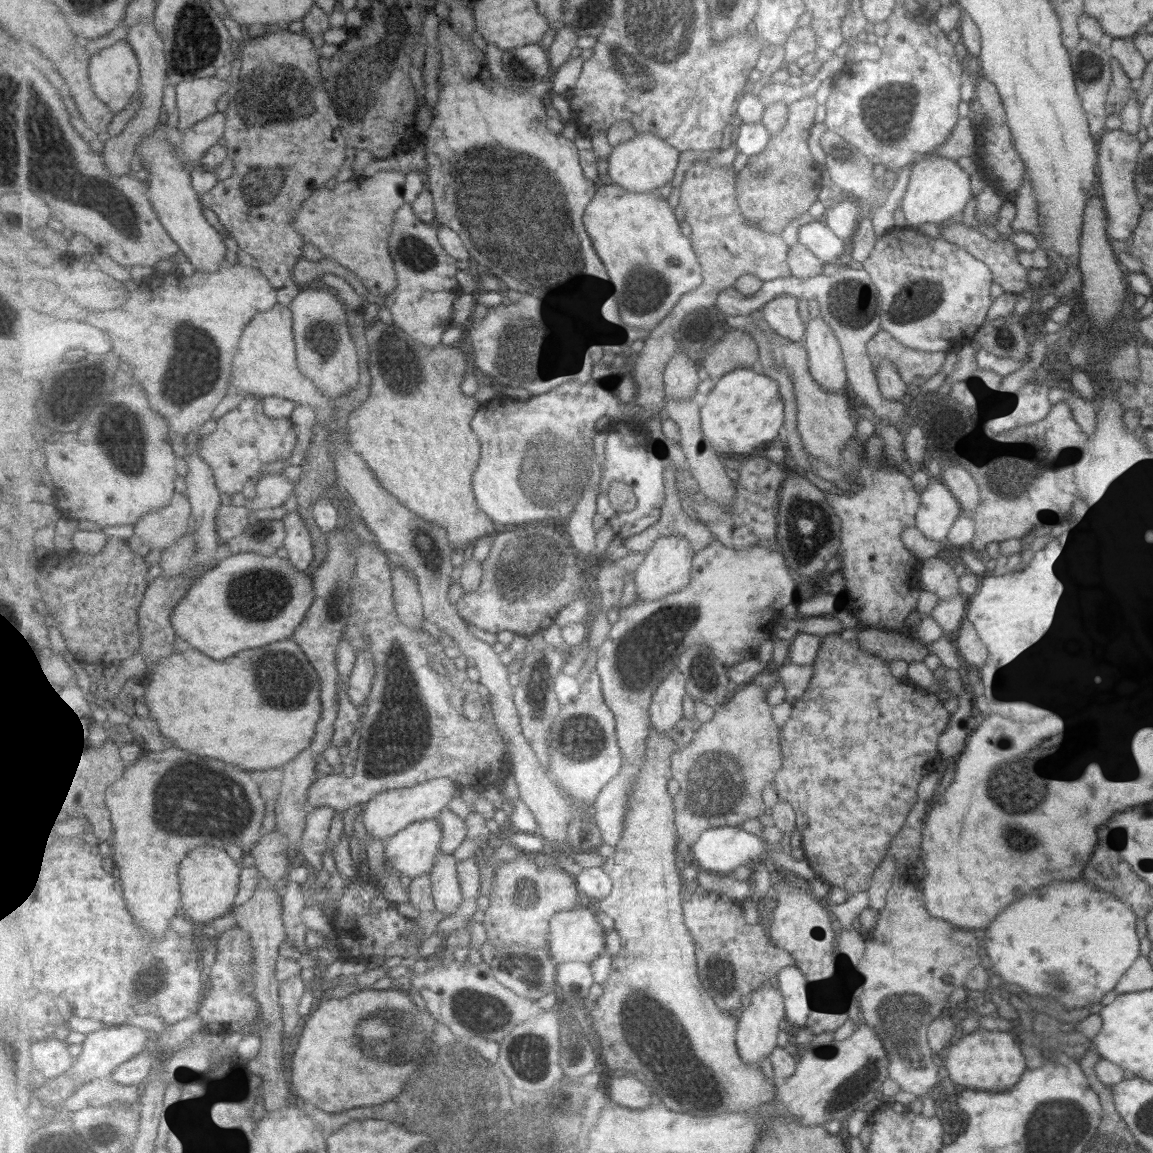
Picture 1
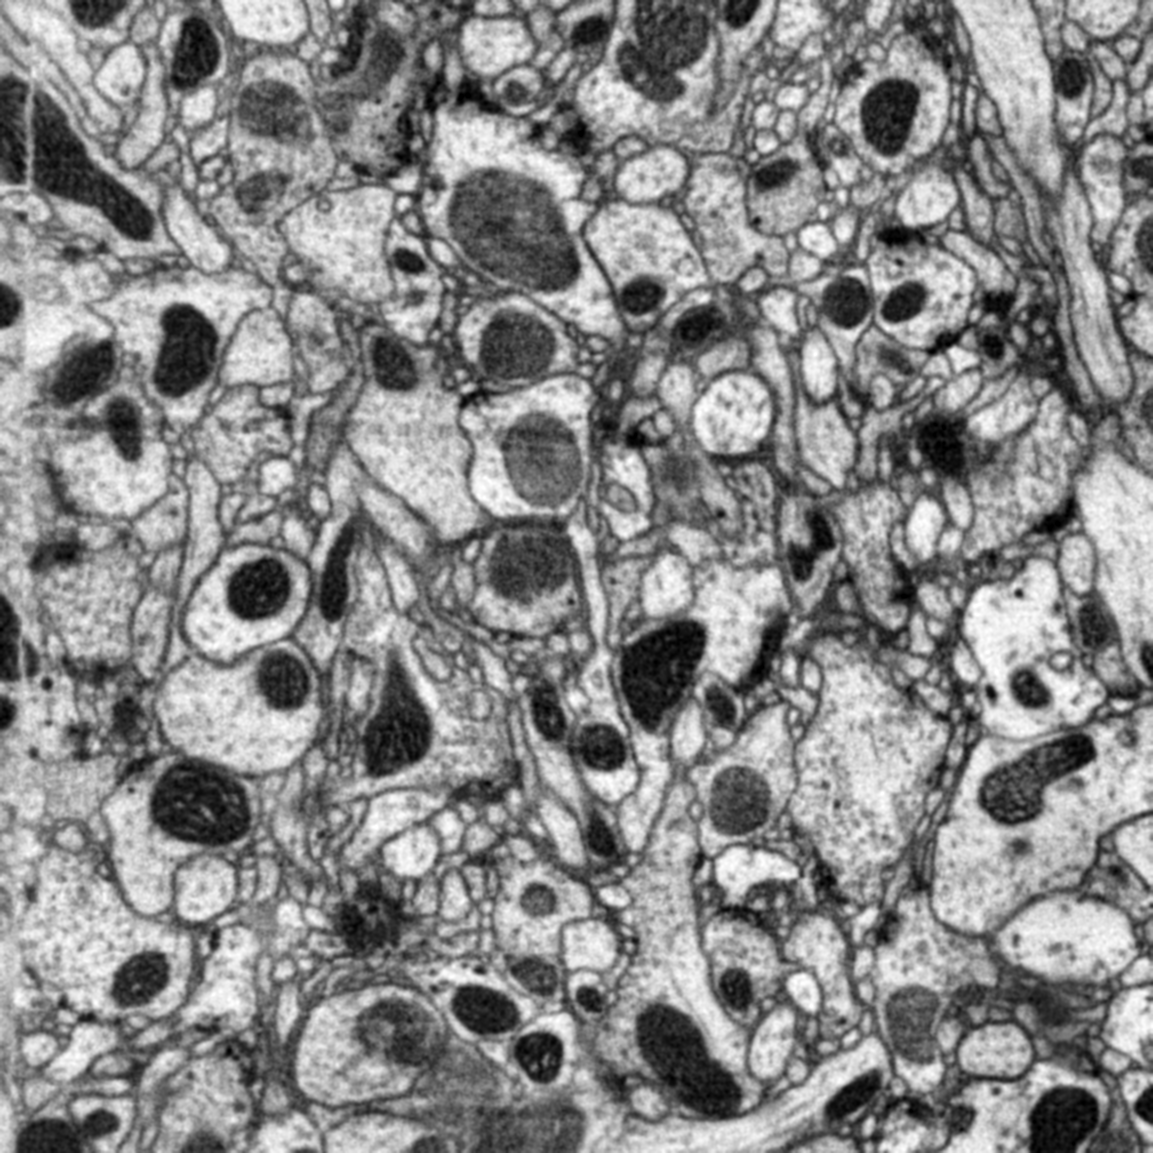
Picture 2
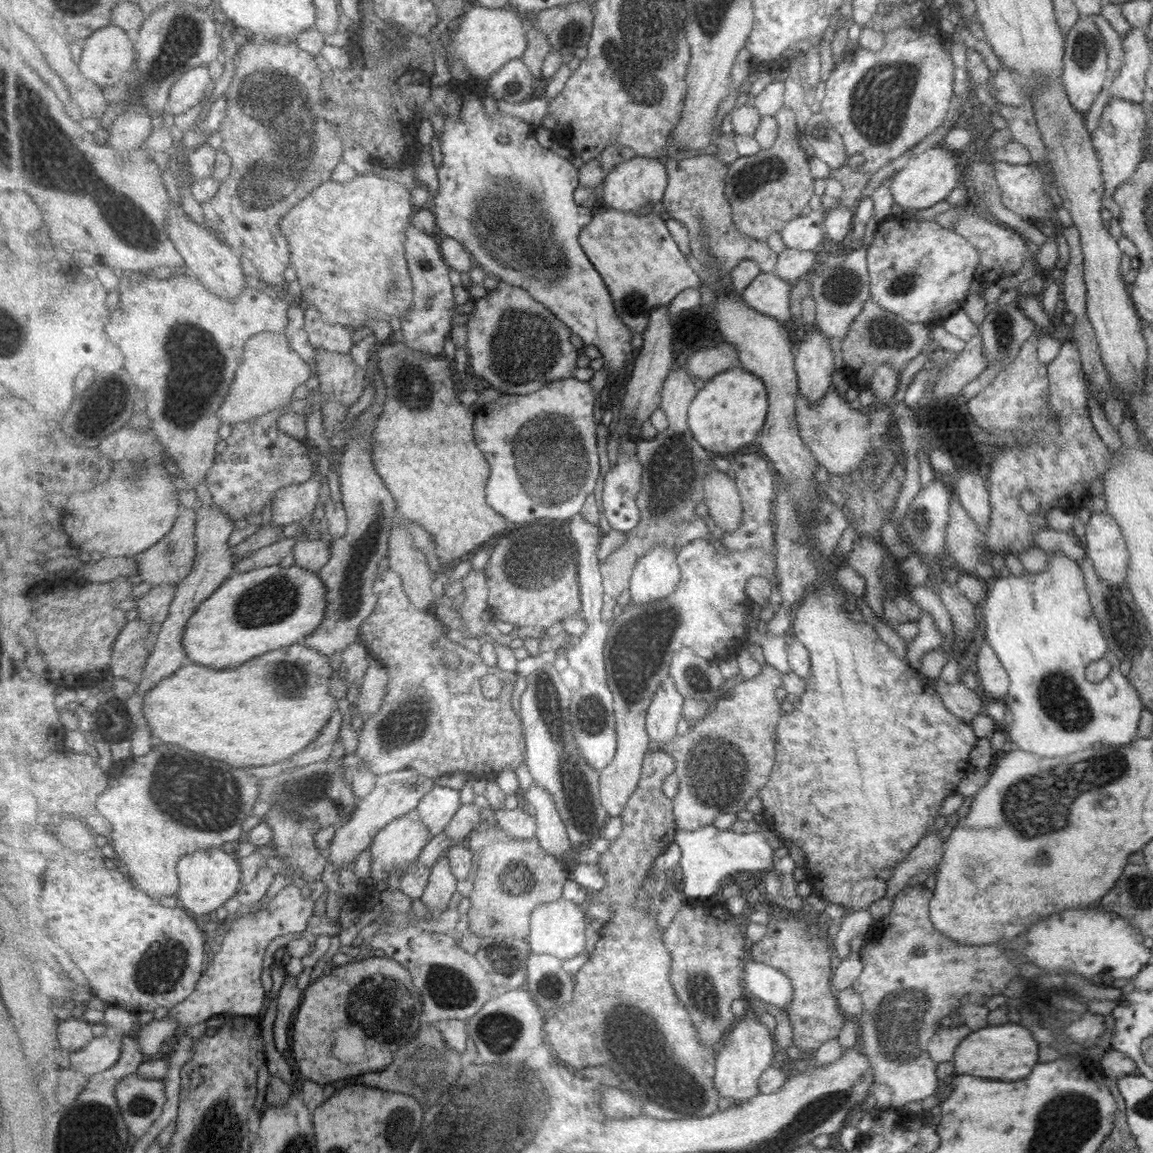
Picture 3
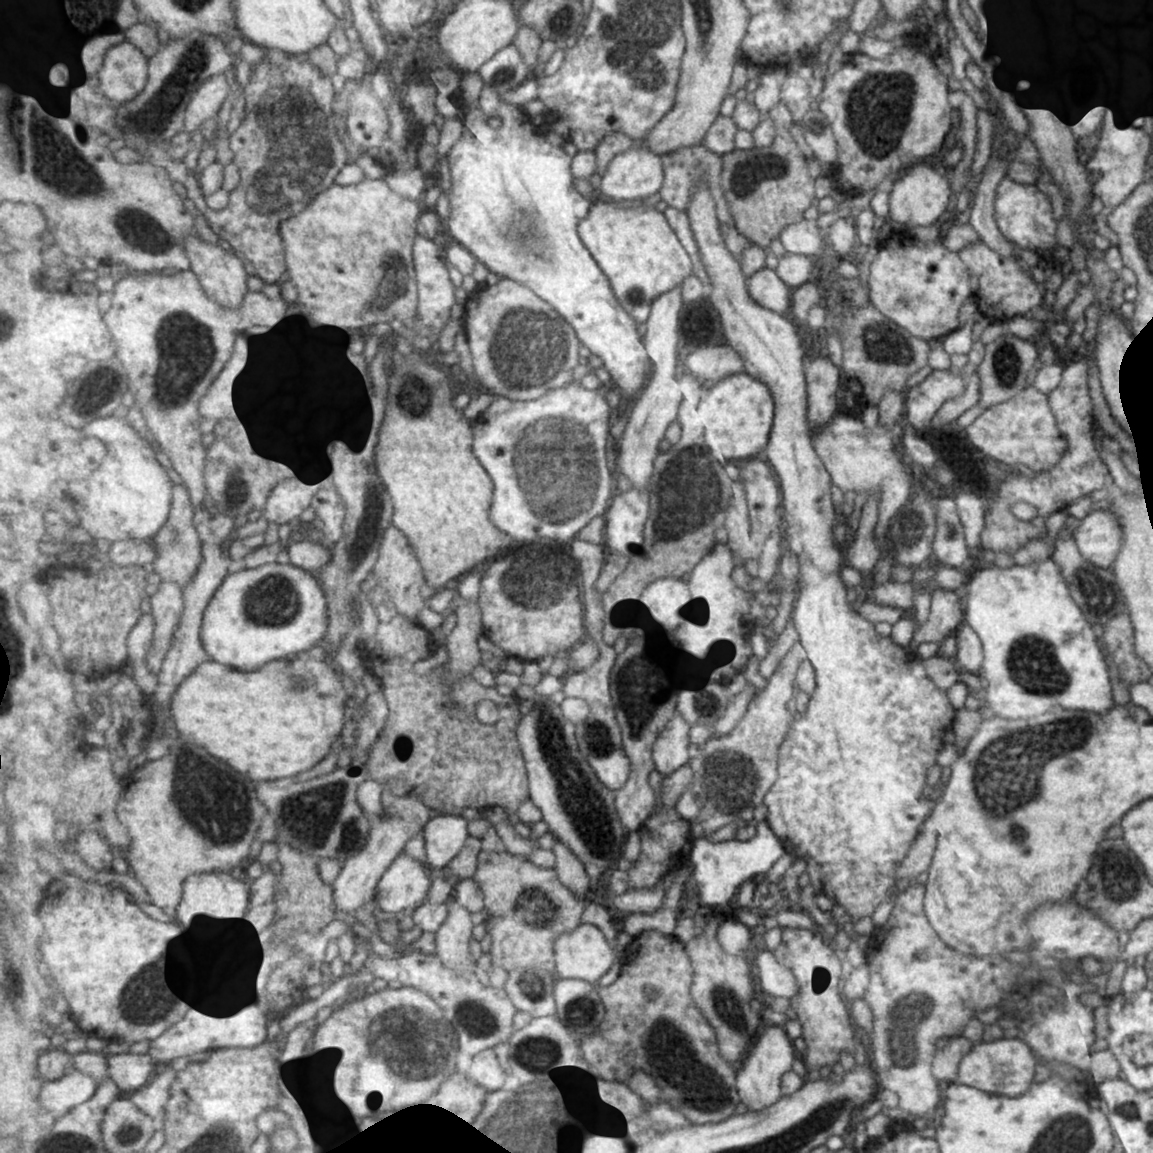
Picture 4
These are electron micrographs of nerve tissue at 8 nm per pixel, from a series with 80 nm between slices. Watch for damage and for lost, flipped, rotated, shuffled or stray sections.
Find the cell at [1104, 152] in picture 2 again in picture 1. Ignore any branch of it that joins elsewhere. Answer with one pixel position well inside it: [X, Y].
[1118, 151]

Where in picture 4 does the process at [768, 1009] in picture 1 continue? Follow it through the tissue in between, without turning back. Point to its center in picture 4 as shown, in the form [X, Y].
[760, 1082]

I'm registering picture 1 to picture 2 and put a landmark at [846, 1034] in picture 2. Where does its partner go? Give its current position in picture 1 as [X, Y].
[833, 1033]

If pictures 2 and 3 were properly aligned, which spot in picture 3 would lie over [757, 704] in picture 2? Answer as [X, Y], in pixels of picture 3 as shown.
[736, 674]

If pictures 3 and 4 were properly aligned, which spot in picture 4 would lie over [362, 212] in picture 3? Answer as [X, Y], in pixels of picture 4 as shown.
[367, 214]

